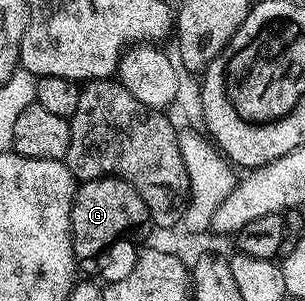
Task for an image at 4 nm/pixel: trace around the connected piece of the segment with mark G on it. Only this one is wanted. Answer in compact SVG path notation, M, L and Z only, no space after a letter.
M116 177L86 179L74 190L71 205L73 258L78 261L93 259L132 227L141 227L149 222L147 205L143 205L143 197L135 193L130 183Z

